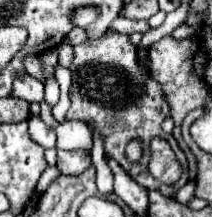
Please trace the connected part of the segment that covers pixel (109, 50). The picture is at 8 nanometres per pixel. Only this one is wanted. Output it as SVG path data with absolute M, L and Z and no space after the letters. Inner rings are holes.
M108 34L96 40L88 40L80 46L74 46L74 60L70 64L72 72L72 88L70 88L70 110L66 120L92 120L100 134L104 136L106 154L114 158L140 186L147 189L157 189L164 196L172 196L189 181L188 163L184 152L178 144L175 154L184 171L175 185L169 186L158 182L148 172L151 158L150 140L162 134L162 122L170 116L170 104L166 102L160 84L148 74L140 70L136 46L130 42L128 36L122 34ZM132 138L142 138L144 158L138 164L130 164L124 156L124 148ZM180 152L181 154L178 154Z

